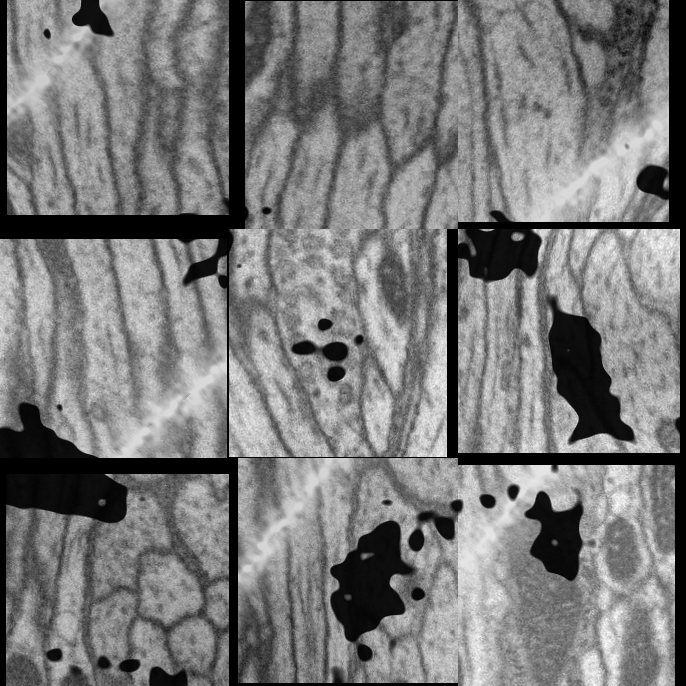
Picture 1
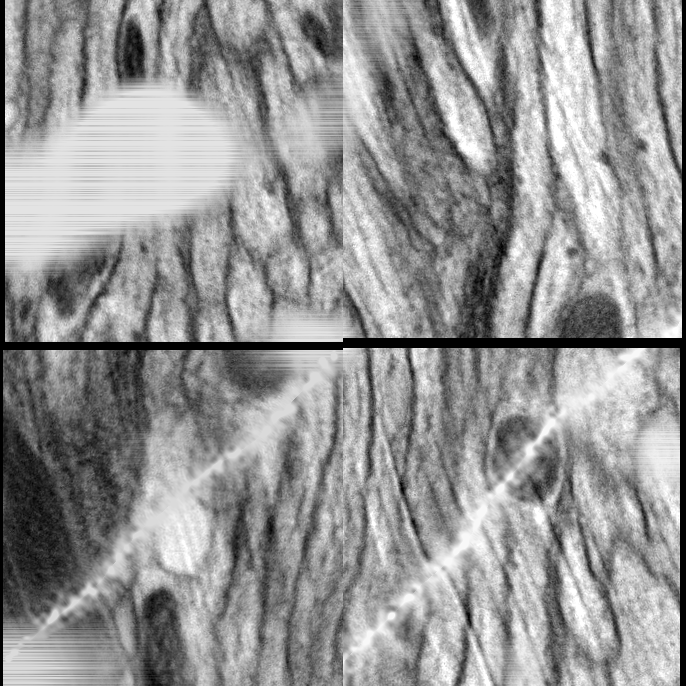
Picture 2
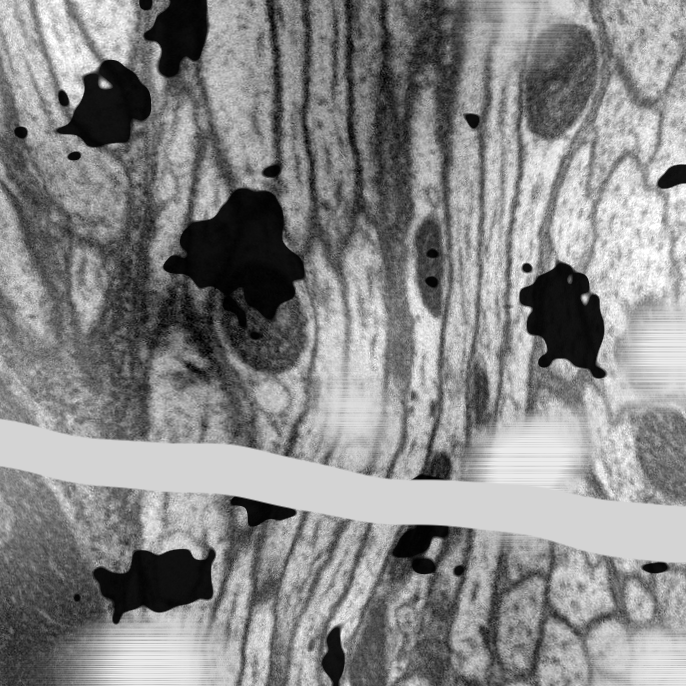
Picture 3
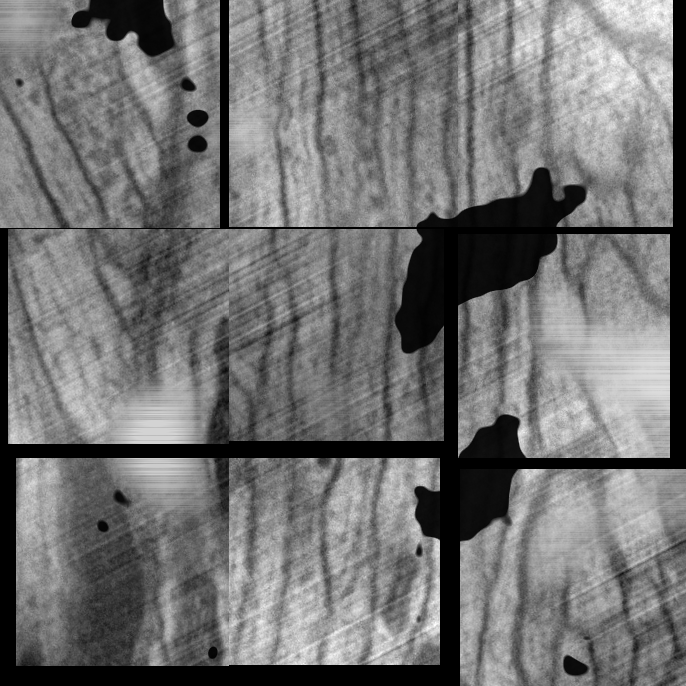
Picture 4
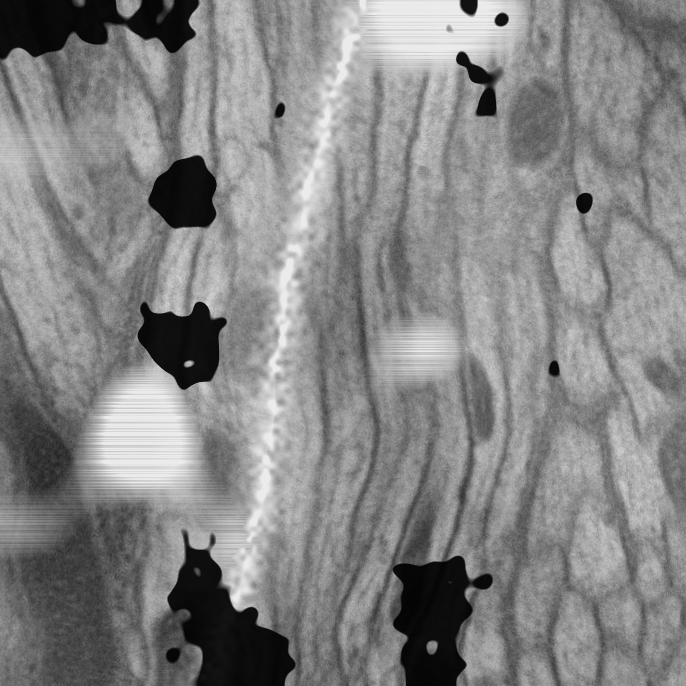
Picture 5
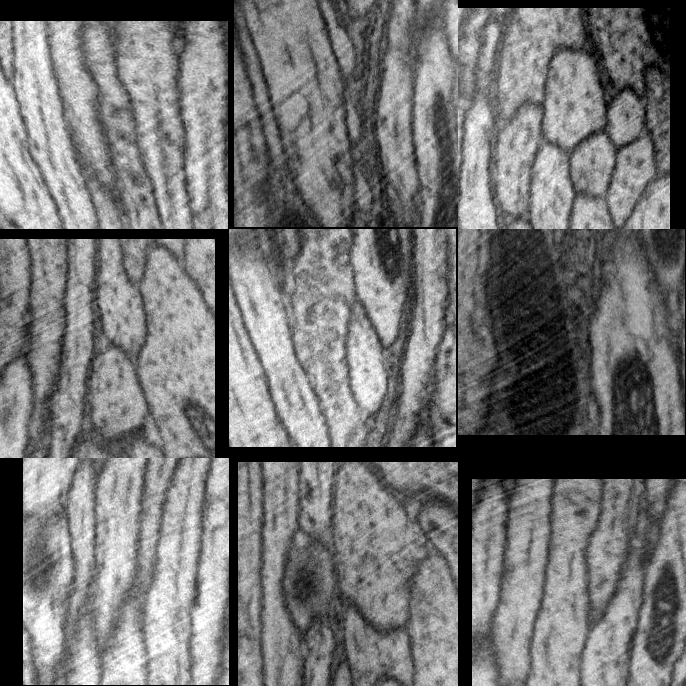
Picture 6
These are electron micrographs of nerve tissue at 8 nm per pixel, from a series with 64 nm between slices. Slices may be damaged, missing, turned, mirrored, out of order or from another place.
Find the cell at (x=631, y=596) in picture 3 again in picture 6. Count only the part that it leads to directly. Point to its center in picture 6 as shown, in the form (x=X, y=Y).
(x=625, y=121)

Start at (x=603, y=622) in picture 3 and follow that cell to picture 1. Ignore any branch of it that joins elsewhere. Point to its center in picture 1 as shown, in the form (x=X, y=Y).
(x=193, y=643)

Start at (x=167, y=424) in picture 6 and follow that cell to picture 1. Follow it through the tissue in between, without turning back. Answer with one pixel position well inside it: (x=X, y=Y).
(x=636, y=376)

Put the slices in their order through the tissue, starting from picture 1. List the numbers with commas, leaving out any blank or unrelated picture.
1, 4, 6, 5, 2, 3

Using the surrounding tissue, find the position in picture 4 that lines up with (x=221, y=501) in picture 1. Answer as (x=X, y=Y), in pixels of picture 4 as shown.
(x=647, y=495)

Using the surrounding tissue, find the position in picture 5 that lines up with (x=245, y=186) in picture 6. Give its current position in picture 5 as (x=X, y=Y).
(x=0, y=411)

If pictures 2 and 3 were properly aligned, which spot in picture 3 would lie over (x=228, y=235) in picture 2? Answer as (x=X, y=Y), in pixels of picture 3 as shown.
(x=543, y=614)

